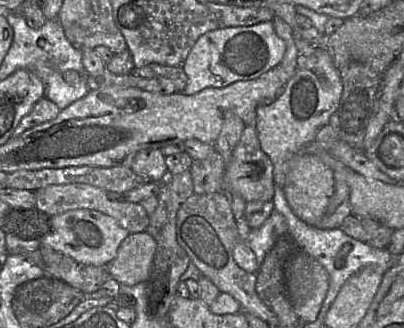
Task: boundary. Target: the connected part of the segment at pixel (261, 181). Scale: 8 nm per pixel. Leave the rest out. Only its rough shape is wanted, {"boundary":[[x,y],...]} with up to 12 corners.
{"boundary":[[247,125],[224,187],[246,202],[272,201],[274,166]]}

